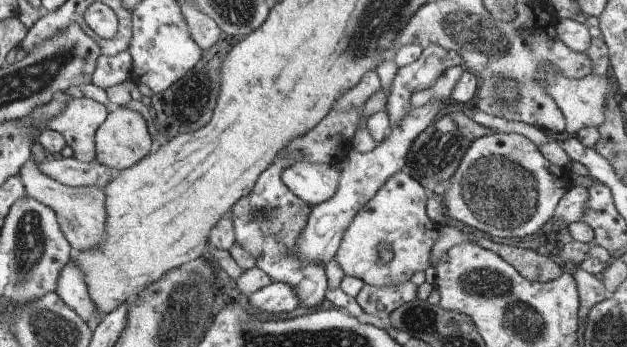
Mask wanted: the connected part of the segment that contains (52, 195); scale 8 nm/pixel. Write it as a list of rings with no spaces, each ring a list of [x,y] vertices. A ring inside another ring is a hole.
[[[27,159],[19,176],[25,184],[25,193],[48,206],[56,214],[58,225],[70,242],[71,247],[80,250],[101,248],[105,243],[107,209],[105,208],[105,191],[94,186],[67,186],[46,175],[40,165]]]

